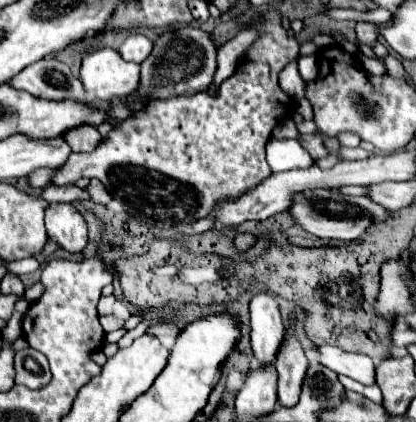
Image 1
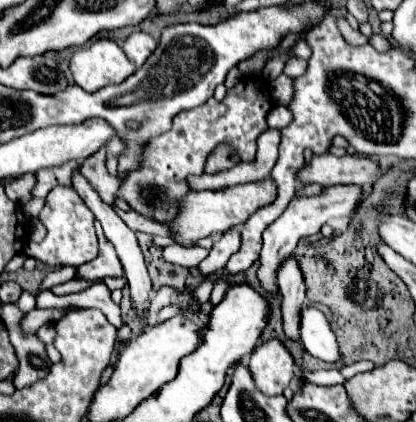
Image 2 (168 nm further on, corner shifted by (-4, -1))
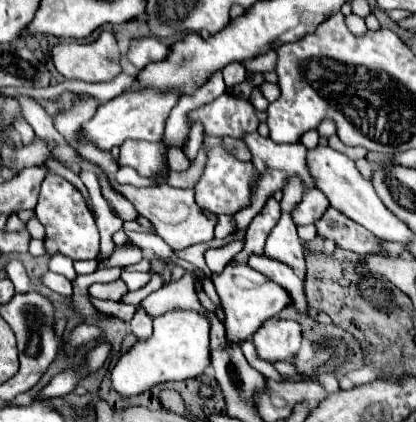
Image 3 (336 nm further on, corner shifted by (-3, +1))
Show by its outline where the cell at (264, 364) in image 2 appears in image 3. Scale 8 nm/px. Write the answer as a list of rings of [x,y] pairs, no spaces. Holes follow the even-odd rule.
[[[266,320],[252,336],[256,352],[262,360],[290,360],[300,352],[302,328],[296,320]]]

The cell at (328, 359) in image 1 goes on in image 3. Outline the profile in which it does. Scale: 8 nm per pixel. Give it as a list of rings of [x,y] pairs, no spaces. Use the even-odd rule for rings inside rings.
[[[250,254],[248,256],[248,266],[252,266],[254,270],[266,274],[268,278],[272,278],[280,286],[284,286],[292,296],[294,308],[300,308],[304,312],[308,310],[306,296],[304,296],[304,282],[294,274],[294,270],[288,264],[278,262],[274,258],[268,258],[264,254]]]

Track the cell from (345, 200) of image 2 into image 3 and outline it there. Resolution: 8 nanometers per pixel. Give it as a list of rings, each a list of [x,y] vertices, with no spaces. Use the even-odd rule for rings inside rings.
[[[308,190],[304,194],[304,200],[298,204],[298,210],[294,210],[292,214],[296,226],[314,224],[318,218],[322,218],[328,206],[330,204],[326,202],[326,198],[322,198],[322,194],[318,194],[318,190]]]

